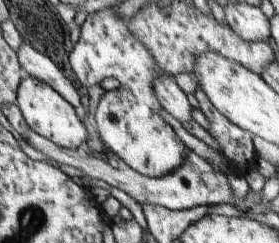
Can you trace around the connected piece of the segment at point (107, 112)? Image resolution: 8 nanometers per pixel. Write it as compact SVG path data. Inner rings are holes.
M122 85L114 90L104 91L95 112L95 121L102 143L105 148L112 149L126 165L142 175L151 178L164 177L178 169L186 159L186 145L174 133L174 129L152 109L148 109L145 101L138 103L138 99L130 93L129 89L122 89Z

